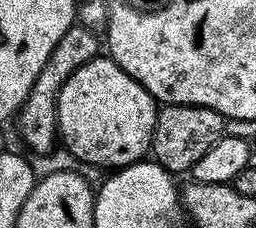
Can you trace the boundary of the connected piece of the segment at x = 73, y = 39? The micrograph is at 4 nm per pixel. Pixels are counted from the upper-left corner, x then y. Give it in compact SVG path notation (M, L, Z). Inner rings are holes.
M80 24L71 25L65 32L65 36L61 36L61 40L57 40L57 48L53 48L49 60L45 60L45 68L41 68L41 76L37 76L29 96L23 101L23 107L19 109L17 115L19 134L23 137L24 144L28 146L28 151L50 154L52 150L56 149L61 88L65 84L65 80L69 80L69 76L73 76L73 72L77 72L77 68L89 64L89 60L100 57L100 54L100 35Z

